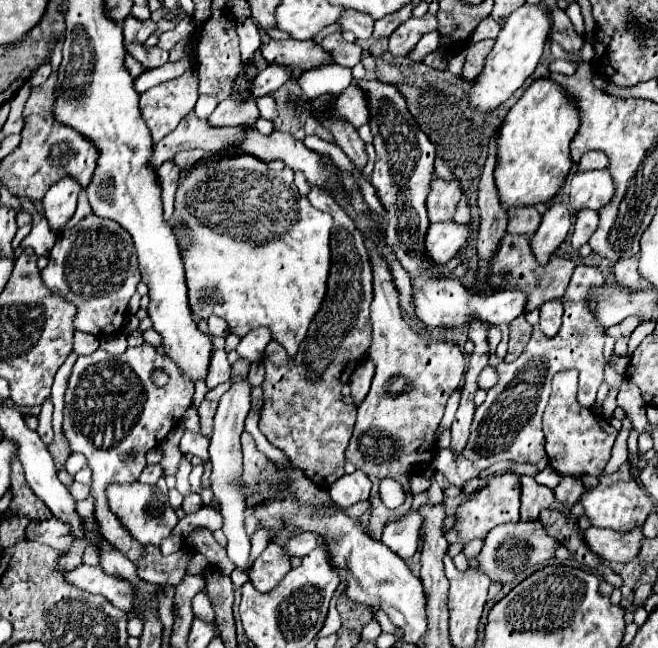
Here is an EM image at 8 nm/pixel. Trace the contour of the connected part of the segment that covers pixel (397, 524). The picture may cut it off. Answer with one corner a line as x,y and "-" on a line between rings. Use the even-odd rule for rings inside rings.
408,511
402,519
396,519
384,527
382,543
392,549
402,559
410,559
420,545
420,525
424,517
420,517
420,511

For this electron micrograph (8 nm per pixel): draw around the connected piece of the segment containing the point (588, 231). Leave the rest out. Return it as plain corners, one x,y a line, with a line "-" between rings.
582,209
576,213
576,219
574,219
574,229
572,229
572,247
574,249
580,249
584,243
588,243
590,235
596,231
596,225
598,225
598,213
592,211
592,209

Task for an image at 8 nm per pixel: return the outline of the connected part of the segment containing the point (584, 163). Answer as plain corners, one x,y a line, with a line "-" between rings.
588,151
588,153
584,153
584,157
580,159
580,165
578,165
580,171
606,169
606,167
608,167
608,157
606,157
606,153
600,153
600,151

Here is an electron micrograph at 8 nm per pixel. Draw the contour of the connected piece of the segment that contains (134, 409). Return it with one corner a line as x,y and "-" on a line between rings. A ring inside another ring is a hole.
148,343
140,347
128,347
122,355
110,355
104,349
98,349
88,357
78,357
70,375
62,431
72,451
84,453
92,469
90,495
94,499
94,515
102,537
116,545
134,563
144,557
144,547
132,539
120,519
108,509
106,487
110,483
138,481
142,469
146,467
146,451
160,445
170,429
178,425
180,417
192,403
192,395
192,381
188,381
168,357
160,355
-
156,367
164,369
170,377
162,387
152,383
152,371
-
126,451
136,451
136,457
128,463
122,461

